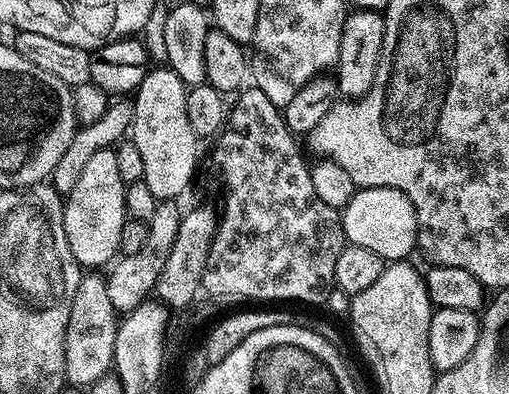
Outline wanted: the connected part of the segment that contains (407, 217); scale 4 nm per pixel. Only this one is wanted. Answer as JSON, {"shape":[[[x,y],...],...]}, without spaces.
{"shape":[[[361,187],[341,209],[343,237],[350,246],[369,249],[384,261],[403,261],[419,241],[417,213],[413,201],[392,187]]]}

